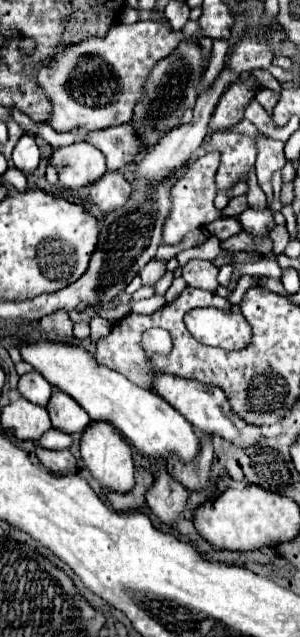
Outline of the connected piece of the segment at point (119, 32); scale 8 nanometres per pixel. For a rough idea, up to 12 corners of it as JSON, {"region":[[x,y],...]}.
{"region":[[153,20],[57,44],[35,72],[55,132],[131,120],[185,40]]}

